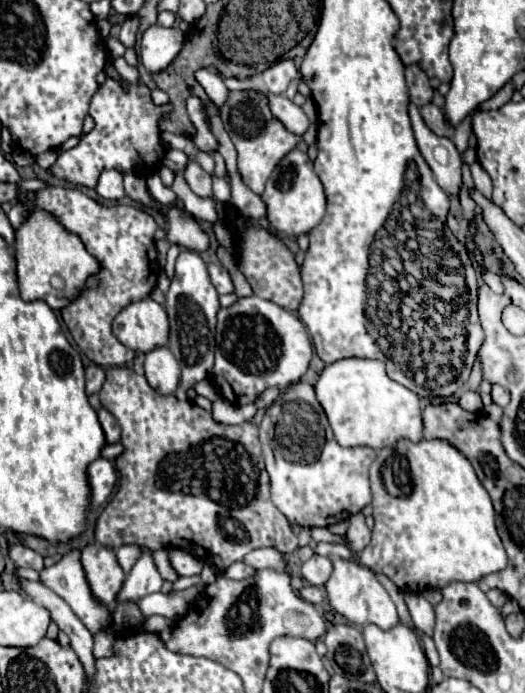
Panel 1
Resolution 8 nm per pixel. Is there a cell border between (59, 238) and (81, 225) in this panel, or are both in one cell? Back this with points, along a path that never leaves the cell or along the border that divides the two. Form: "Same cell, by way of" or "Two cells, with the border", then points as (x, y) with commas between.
Two cells, with the border (16, 231), (35, 210), (42, 210), (51, 214), (67, 232), (76, 234), (81, 239), (85, 250), (99, 263), (99, 270), (87, 278), (84, 287)

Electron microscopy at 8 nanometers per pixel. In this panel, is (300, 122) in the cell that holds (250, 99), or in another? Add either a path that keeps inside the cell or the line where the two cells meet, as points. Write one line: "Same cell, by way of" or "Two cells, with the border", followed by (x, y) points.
Two cells, with the border (267, 92), (271, 112), (275, 115), (275, 118), (278, 118), (289, 132), (301, 137)

